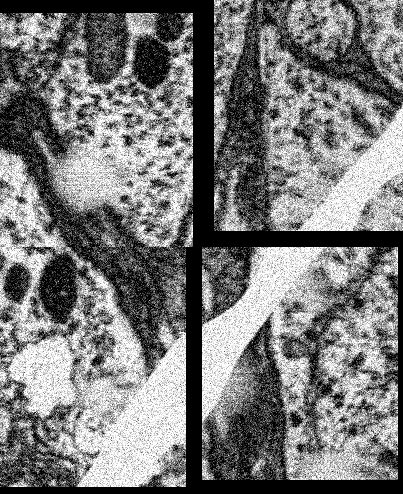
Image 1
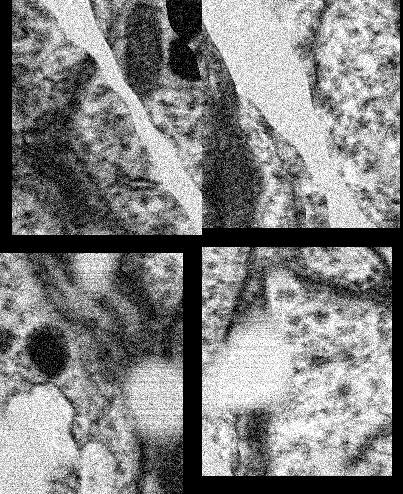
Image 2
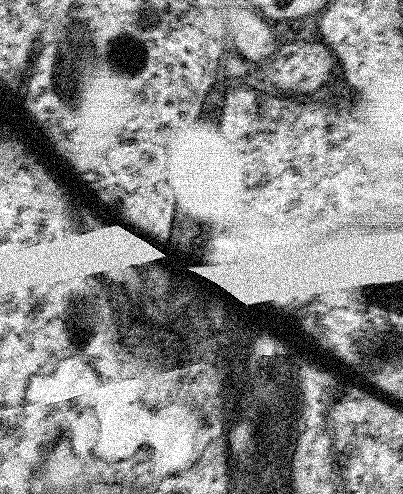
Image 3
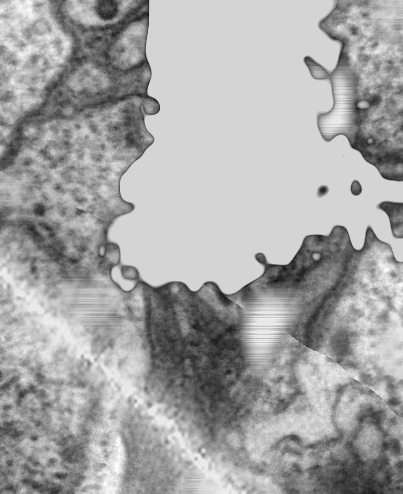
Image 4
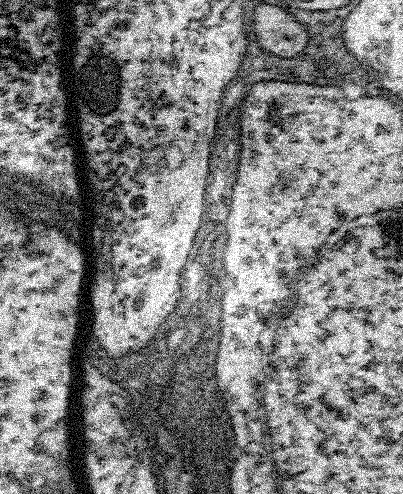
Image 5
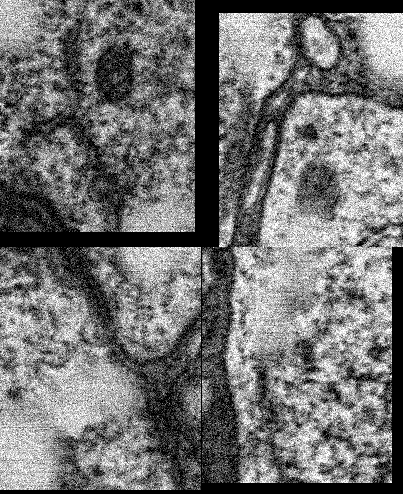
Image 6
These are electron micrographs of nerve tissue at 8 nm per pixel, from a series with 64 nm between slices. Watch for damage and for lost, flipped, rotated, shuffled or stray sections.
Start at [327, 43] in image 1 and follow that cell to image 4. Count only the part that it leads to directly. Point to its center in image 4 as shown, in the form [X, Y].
[88, 79]

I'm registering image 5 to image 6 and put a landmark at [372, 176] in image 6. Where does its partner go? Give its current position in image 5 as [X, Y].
[346, 165]

